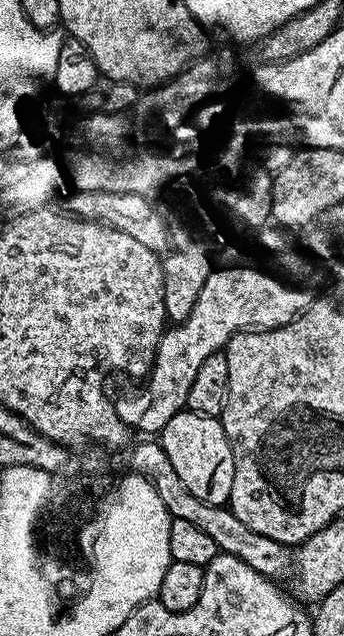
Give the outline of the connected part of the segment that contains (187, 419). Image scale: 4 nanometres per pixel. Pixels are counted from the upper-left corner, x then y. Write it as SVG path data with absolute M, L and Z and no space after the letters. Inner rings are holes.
M187 409L179 411L170 417L170 421L166 421L158 433L158 442L166 457L170 457L170 465L174 473L178 473L182 485L186 485L198 501L215 507L227 504L234 485L234 453L217 416L200 415Z

